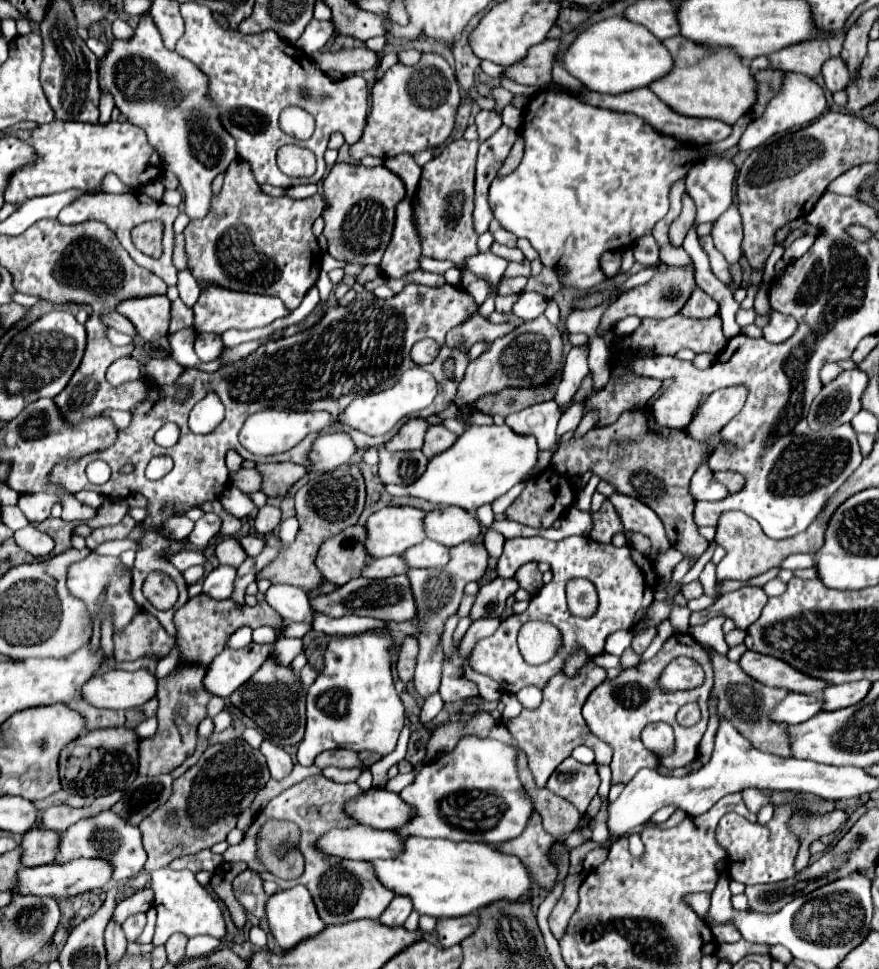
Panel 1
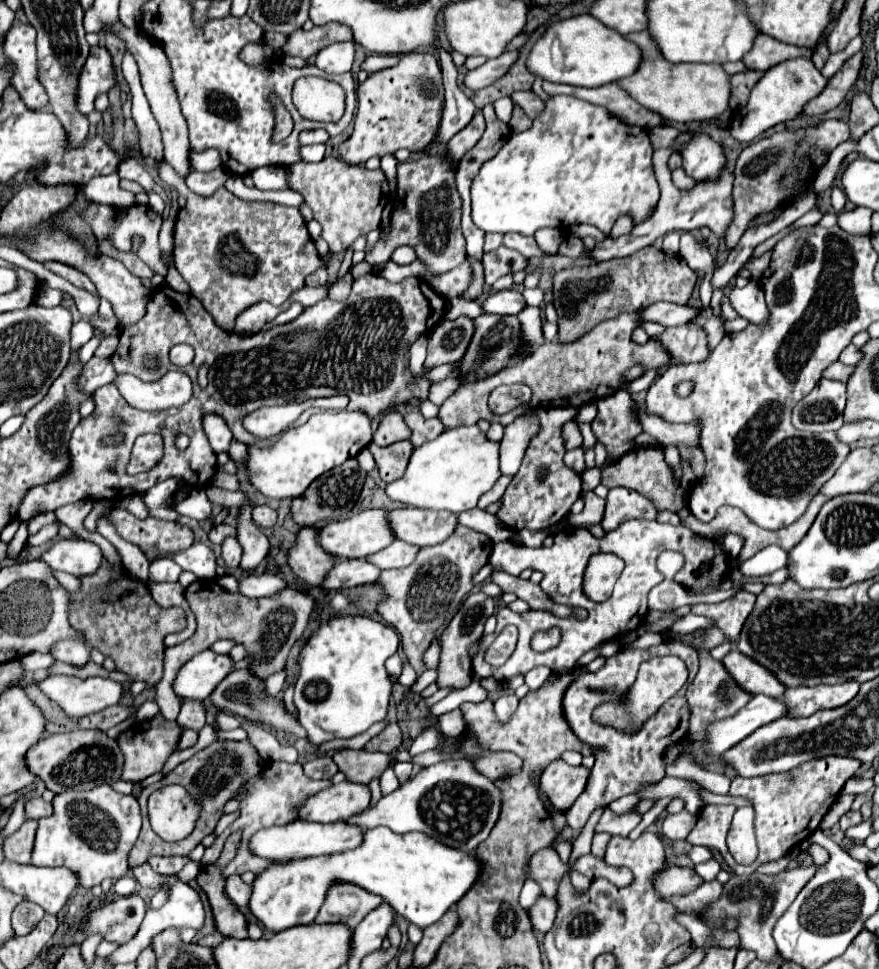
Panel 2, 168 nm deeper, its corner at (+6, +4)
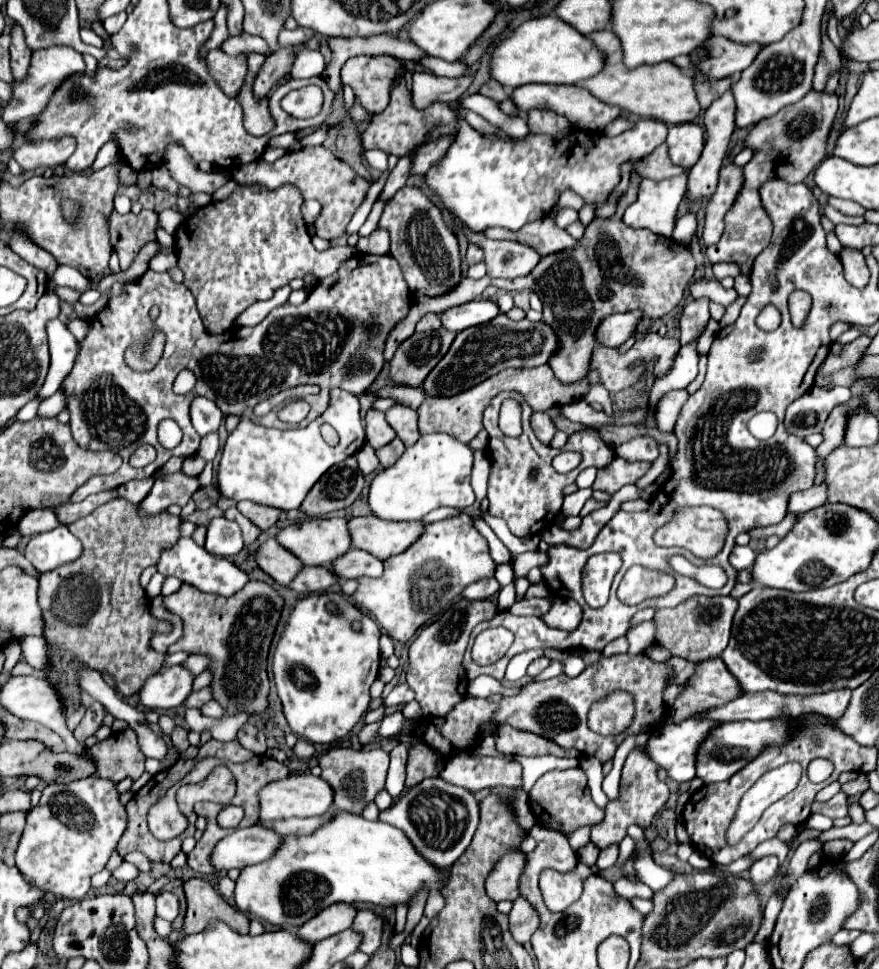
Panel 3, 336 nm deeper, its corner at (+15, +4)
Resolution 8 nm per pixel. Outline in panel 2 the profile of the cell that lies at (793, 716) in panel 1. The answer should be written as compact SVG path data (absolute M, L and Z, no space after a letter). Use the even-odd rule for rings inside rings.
M754 696L754 700L744 706L738 714L712 724L708 728L708 740L702 748L710 754L722 756L726 750L730 750L734 744L740 744L762 724L768 724L782 716L788 716L788 712L786 704L782 704L778 698Z

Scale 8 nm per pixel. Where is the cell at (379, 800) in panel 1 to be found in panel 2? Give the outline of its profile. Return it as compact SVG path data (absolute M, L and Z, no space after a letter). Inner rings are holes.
M340 782L308 798L300 806L300 820L344 822L356 814L362 814L364 808L370 808L370 802L372 802L372 794L366 784Z

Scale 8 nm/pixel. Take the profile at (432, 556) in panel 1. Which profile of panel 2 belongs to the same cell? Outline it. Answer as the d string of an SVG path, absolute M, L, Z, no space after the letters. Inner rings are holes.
M394 540L382 552L376 552L376 554L368 556L368 560L374 562L382 570L386 570L386 568L404 568L404 566L414 562L414 556L418 552L420 552L420 548L404 544L404 540Z

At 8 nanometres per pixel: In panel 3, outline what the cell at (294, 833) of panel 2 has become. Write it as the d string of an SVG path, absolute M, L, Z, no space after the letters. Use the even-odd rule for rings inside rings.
M261 826L235 830L217 842L211 852L211 866L217 872L227 872L231 868L241 870L267 860L279 848L277 844L281 844L281 836Z

